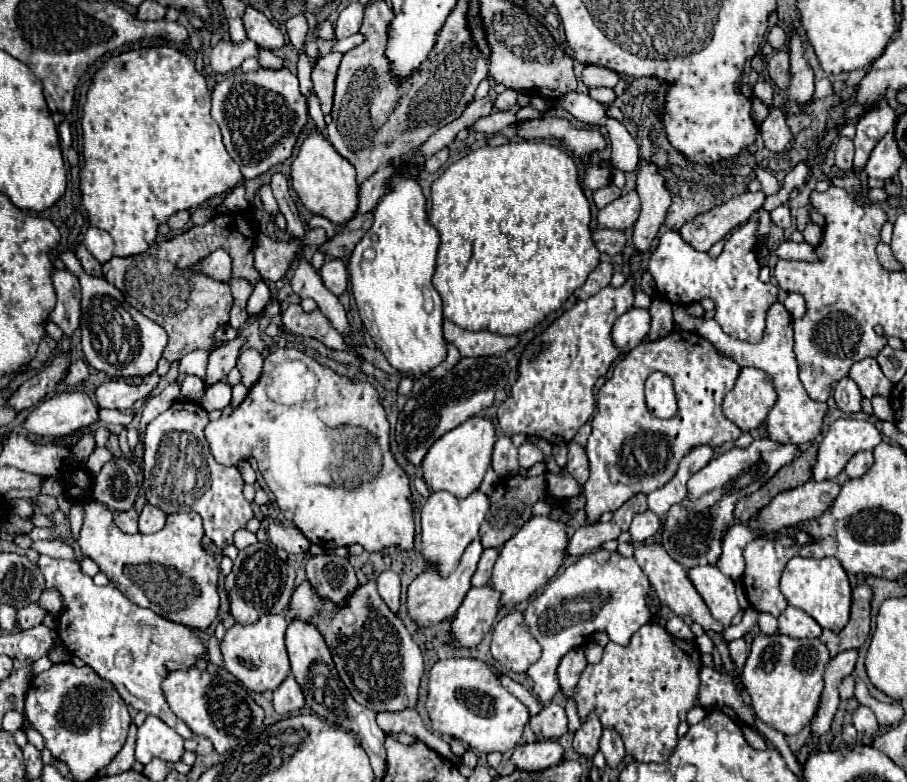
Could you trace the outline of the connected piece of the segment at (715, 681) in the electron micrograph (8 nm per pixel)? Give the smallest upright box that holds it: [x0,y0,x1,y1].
[697,668,755,726]

